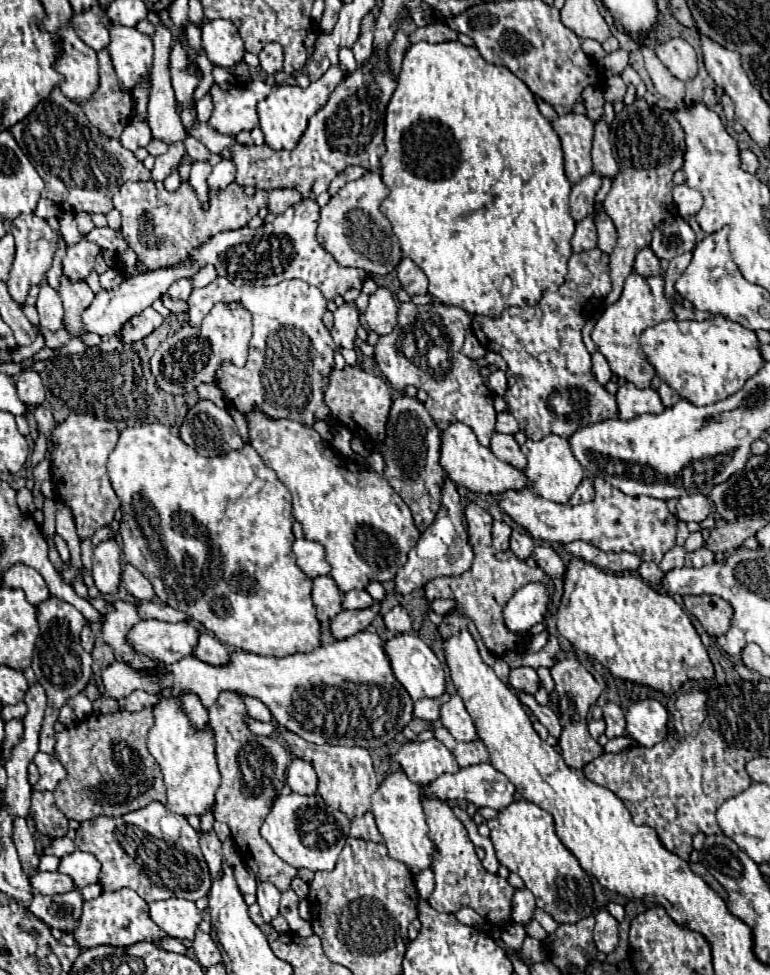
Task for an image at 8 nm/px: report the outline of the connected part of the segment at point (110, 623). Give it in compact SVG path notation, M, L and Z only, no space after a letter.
M112 600L110 606L112 606L112 612L108 612L102 622L102 638L106 644L112 646L114 654L118 654L120 660L130 662L130 666L138 666L140 670L148 670L160 664L150 658L142 658L140 654L130 654L130 646L126 646L126 630L130 630L130 626L140 622L138 604Z

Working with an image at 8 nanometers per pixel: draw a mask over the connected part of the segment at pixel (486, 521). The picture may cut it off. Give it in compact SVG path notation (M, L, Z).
M470 502L466 506L466 522L468 522L468 538L474 550L474 562L468 572L460 576L440 576L434 578L426 584L426 598L454 598L458 602L458 608L474 620L486 648L494 656L502 656L506 650L518 650L520 654L524 652L524 636L518 638L518 634L510 634L502 622L502 606L526 584L530 582L540 582L547 586L550 598L553 594L553 580L538 566L528 566L524 560L520 560L512 550L496 550L492 546L490 538L490 528L492 528L492 516L480 508L478 504Z

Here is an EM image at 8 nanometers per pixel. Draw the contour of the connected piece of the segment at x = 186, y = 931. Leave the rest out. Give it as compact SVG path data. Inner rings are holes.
M170 898L150 902L150 918L172 938L192 940L200 924L200 910L190 900Z

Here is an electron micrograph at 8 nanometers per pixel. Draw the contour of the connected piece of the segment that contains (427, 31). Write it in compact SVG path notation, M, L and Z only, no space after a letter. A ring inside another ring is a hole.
M430 22L428 26L422 26L422 28L416 28L412 34L410 34L410 42L416 44L416 42L430 42L430 44L438 44L438 42L450 42L450 40L458 40L458 32L450 30L444 22Z

